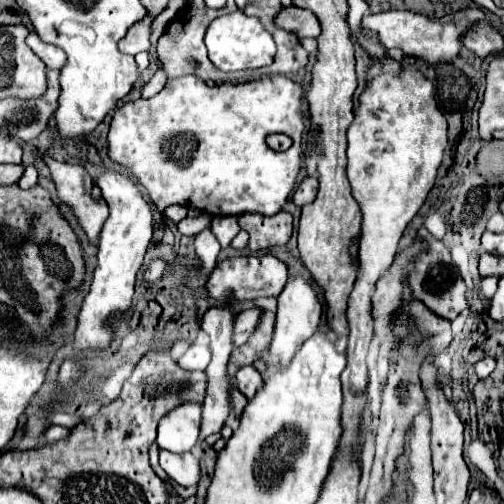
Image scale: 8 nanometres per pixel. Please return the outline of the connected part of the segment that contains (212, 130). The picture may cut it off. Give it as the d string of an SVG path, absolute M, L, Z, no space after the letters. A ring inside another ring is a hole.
M195 75L169 79L163 91L155 97L139 97L115 111L107 137L109 157L131 169L139 183L149 191L149 197L159 211L165 211L169 205L191 205L209 215L277 215L295 187L303 161L301 135L305 129L305 117L301 111L301 99L303 87L283 75L261 77L239 85L221 83L215 87L209 87ZM269 133L291 135L293 145L285 153L277 153L265 143Z

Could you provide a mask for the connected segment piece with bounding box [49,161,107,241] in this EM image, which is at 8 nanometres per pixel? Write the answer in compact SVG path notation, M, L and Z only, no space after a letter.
M49 161L49 169L61 201L71 205L79 225L85 229L89 241L93 241L107 219L107 203L91 197L91 189L95 185L91 175L81 165L67 161Z

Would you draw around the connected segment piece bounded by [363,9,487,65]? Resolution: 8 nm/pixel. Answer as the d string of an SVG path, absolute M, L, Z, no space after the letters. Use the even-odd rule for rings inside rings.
M461 9L457 13L447 13L441 19L427 19L425 15L417 15L413 11L385 11L385 13L363 17L363 27L377 31L381 43L387 49L399 47L405 55L419 57L427 63L437 65L437 63L451 63L453 59L457 59L463 47L461 43L463 35L471 31L477 21L485 21L485 19L487 17L481 9Z

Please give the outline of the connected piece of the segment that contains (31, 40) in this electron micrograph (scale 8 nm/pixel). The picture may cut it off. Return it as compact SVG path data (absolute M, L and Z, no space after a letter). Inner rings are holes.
M35 31L29 33L27 45L29 45L31 51L47 65L47 69L61 69L61 67L65 65L65 53L63 53L59 47L41 41Z

